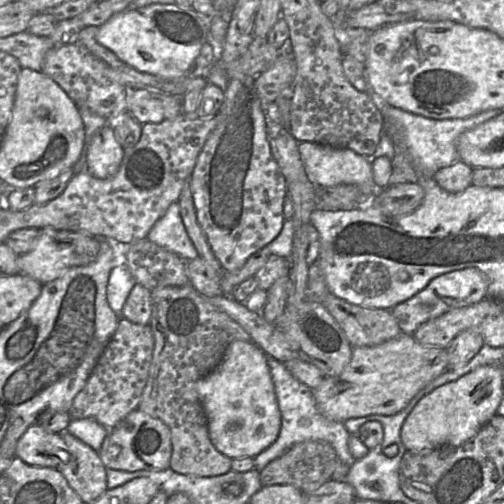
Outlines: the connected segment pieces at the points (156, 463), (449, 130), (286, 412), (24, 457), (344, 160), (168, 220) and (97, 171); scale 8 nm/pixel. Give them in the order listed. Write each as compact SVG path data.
M135 409L108 431L98 454L104 466L110 469L127 472L165 470L170 468L172 454L170 430L162 420Z
M373 94L372 98L385 118L401 126L407 151L417 173L428 177L432 177L441 168L461 161L457 151L457 140L465 131L477 127L502 112L502 109L490 109L467 118L437 120L394 107L377 94Z
M267 356L267 364L281 414L281 428L277 439L253 458L255 469L260 472L268 463L280 457L297 443L317 440L329 443L341 462L349 467L353 466L356 459L349 451L348 441L350 433L344 427L344 424L325 418L318 409L312 390L299 382L283 363L271 356Z
M35 423L18 440L15 456L31 466L52 467L69 461L69 449L59 434Z
M298 142L298 151L309 179L319 188L329 188L341 184L359 187L366 197L371 197L378 189L373 182L371 160L348 148L332 147L314 142Z
M178 201L168 207L165 214L154 224L147 238L160 247L179 255L185 261L198 256L184 226Z
M110 124L103 126L93 136L87 154L87 171L99 179L113 176L123 160L124 149L117 141Z

